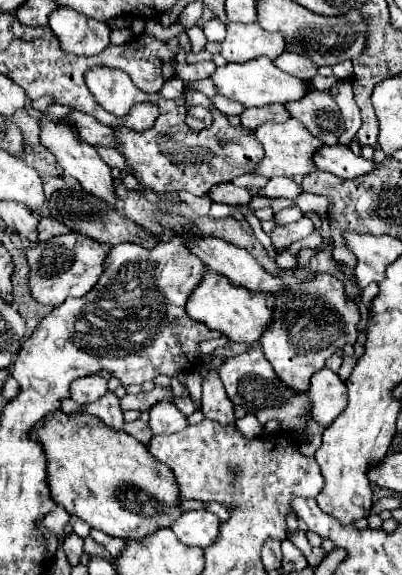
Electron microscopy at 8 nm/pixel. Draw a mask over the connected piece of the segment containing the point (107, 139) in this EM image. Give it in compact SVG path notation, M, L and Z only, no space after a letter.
M69 112L65 116L65 120L69 124L73 124L73 128L79 132L79 136L93 144L93 146L113 146L115 144L115 136L113 136L113 128L103 126L99 120L95 120L89 114L83 112Z

